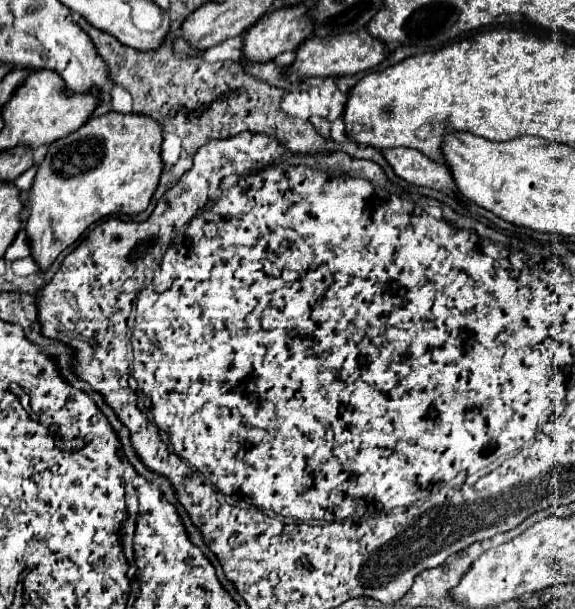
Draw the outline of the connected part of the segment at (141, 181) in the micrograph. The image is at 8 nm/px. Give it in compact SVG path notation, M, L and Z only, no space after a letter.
M107 112L103 116L91 118L77 132L71 132L49 146L45 160L39 164L35 184L31 186L31 216L25 224L27 238L31 242L31 254L41 270L47 270L55 262L55 258L97 220L111 214L133 216L149 206L149 200L163 172L161 142L161 124L155 122L151 116Z

